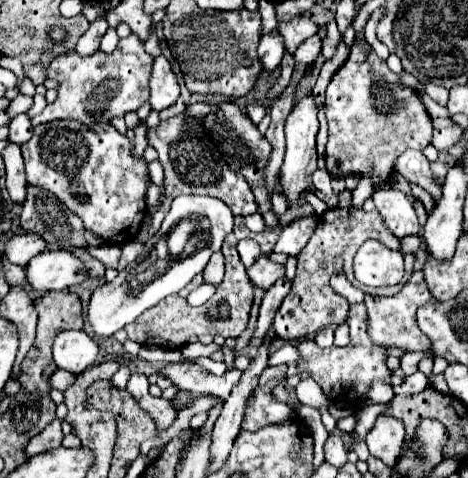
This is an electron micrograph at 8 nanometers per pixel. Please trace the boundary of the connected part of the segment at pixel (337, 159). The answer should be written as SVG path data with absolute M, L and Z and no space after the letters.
M358 38L350 48L348 60L338 68L326 88L324 104L328 120L326 170L330 176L366 176L374 188L390 184L394 176L394 162L410 148L424 150L432 136L432 118L426 112L420 96L412 88L398 84L386 60L376 56L372 48L362 50Z

